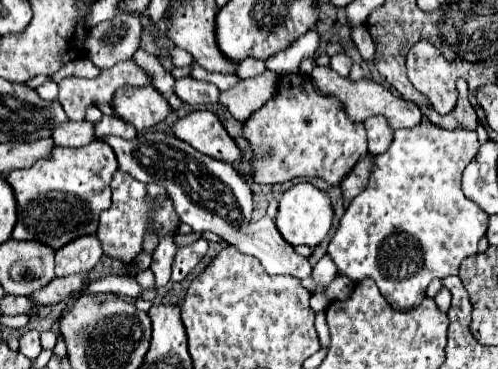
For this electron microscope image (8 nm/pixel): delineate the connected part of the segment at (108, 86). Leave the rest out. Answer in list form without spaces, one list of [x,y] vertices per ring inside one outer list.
[[[127,59],[127,61],[121,61],[109,69],[101,69],[101,73],[93,79],[77,79],[77,77],[69,77],[69,79],[63,79],[59,81],[59,101],[67,113],[67,117],[71,121],[83,121],[85,117],[85,111],[87,107],[95,105],[95,103],[111,103],[113,95],[117,89],[125,87],[125,85],[131,85],[131,87],[141,87],[141,85],[151,85],[151,77],[145,69],[141,69],[133,59]]]

